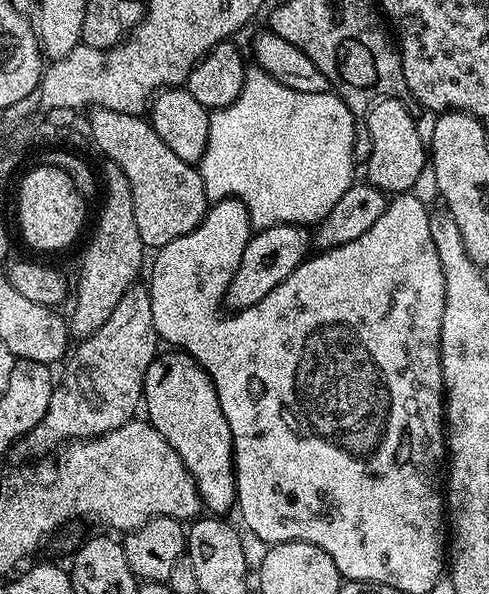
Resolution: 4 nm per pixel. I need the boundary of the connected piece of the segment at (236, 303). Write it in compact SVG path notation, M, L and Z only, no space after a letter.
M279 224L259 229L246 242L246 250L242 250L242 262L238 262L238 270L234 270L224 304L230 306L229 309L239 310L262 302L274 286L286 282L296 267L304 263L310 252L308 244L310 248L309 229L298 224Z

